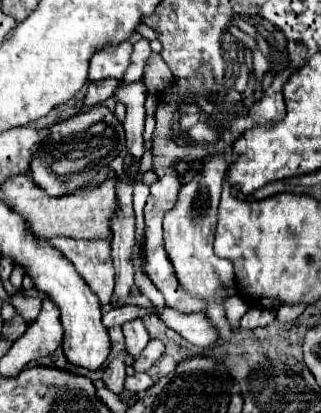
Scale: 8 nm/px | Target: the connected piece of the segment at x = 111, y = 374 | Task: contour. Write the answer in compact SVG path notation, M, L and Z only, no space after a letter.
M125 351L119 353L117 359L115 359L113 363L109 363L109 365L105 367L103 375L101 375L105 387L107 387L109 391L113 391L115 395L119 395L119 393L123 391L123 381L125 381L125 363L123 363L123 359L125 359L125 355L127 355Z

